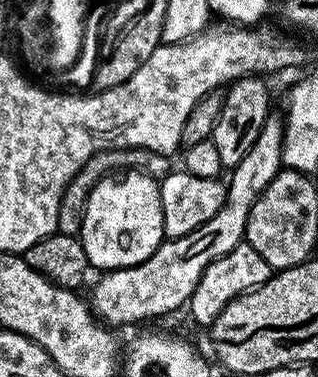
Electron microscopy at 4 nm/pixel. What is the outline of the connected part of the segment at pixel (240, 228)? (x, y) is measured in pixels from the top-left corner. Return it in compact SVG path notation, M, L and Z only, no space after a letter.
M282 116L267 118L265 127L261 127L261 135L257 135L257 143L253 143L253 147L245 151L245 159L230 170L231 181L226 182L225 203L213 219L189 231L189 235L164 240L157 251L149 255L149 259L133 267L112 269L100 276L103 278L96 283L95 290L89 296L89 304L100 321L111 327L135 325L150 317L163 317L190 302L193 287L197 287L205 267L221 259L221 255L233 251L233 247L246 238L249 211L253 211L253 203L257 203L261 191L265 191L265 187L269 187L271 180L279 174L283 162L283 124Z

